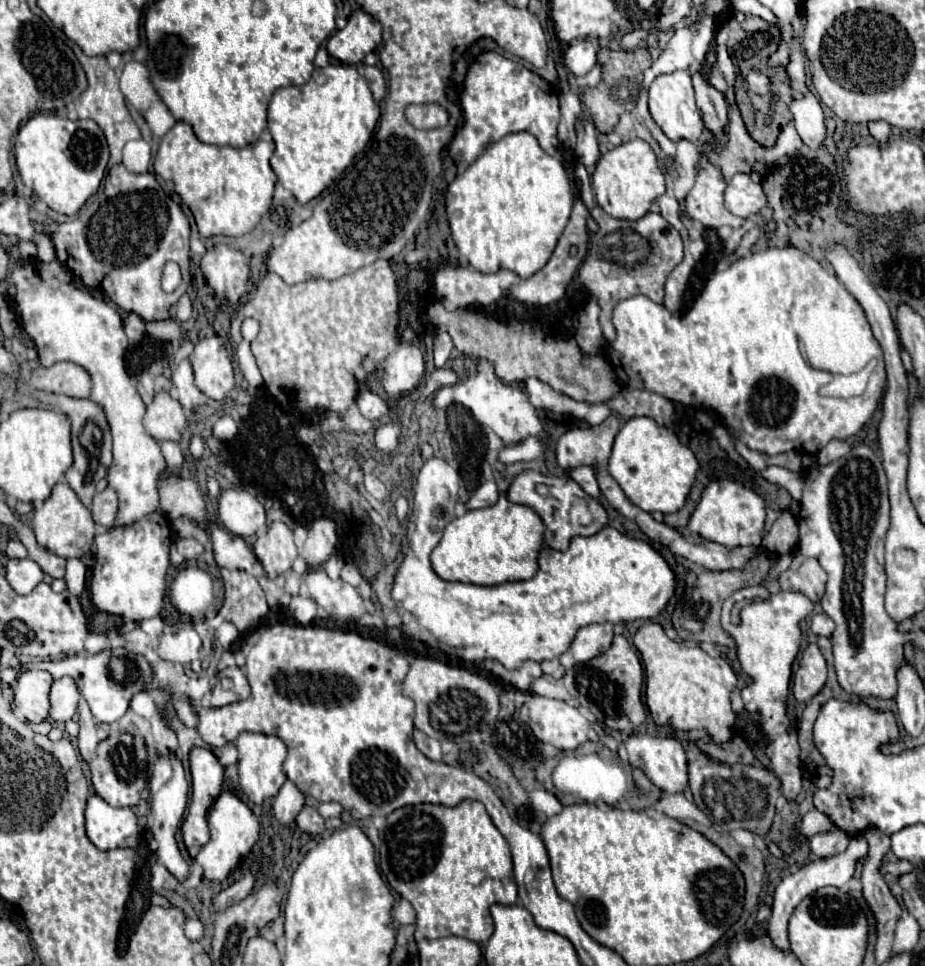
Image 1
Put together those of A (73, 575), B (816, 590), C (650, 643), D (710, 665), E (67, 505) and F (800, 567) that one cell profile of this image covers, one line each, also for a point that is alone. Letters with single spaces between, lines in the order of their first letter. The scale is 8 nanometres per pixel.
A
B F
C D
E

